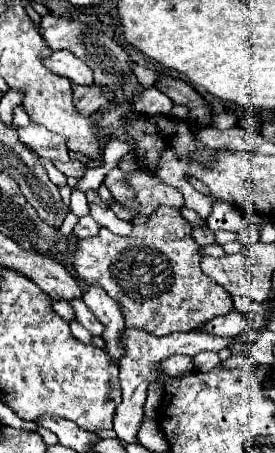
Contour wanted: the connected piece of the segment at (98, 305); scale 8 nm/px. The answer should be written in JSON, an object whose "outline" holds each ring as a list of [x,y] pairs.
{"outline":[[[90,284],[84,292],[84,304],[94,312],[94,316],[104,324],[104,340],[106,340],[106,352],[112,356],[112,360],[118,362],[120,358],[120,344],[116,344],[116,336],[120,336],[120,326],[124,326],[122,312],[118,304],[104,292],[100,284]]]}

